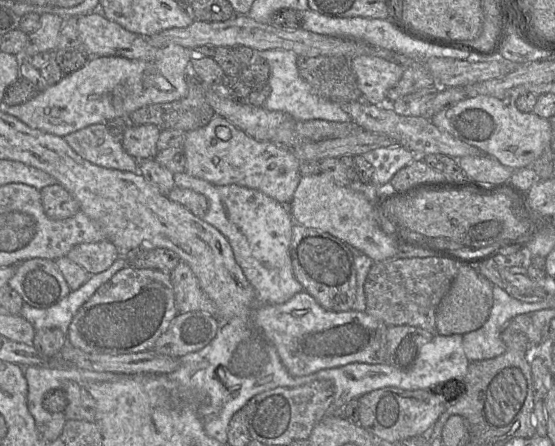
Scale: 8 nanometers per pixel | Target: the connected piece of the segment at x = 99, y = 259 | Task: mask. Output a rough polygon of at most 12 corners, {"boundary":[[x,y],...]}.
{"boundary":[[108,240],[77,244],[66,255],[89,274],[119,256]]}

